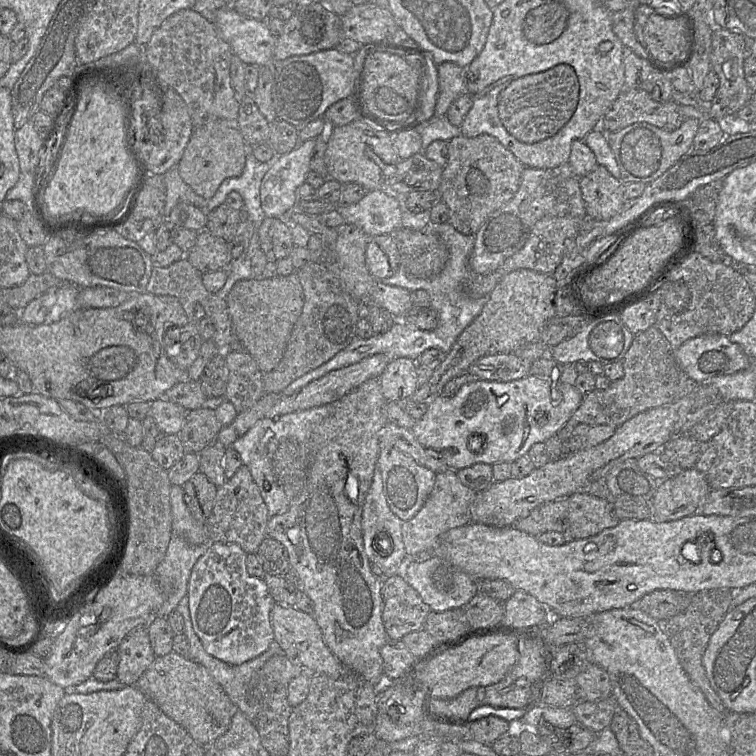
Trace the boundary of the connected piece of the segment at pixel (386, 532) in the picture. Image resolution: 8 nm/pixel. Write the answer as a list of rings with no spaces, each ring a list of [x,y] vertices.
[[[376,466],[371,487],[363,504],[361,521],[364,550],[371,563],[373,563],[373,555],[386,558],[388,556],[380,556],[385,555],[390,549],[394,550],[393,554],[396,553],[399,549],[399,541],[403,541],[402,524],[403,521],[390,510],[387,504],[381,472]]]

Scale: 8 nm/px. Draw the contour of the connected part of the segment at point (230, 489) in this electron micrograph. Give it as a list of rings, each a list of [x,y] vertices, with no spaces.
[[[244,464],[225,483],[217,488],[211,513],[205,522],[210,542],[238,545],[247,554],[256,554],[259,545],[267,536],[269,520],[267,506],[250,470]]]

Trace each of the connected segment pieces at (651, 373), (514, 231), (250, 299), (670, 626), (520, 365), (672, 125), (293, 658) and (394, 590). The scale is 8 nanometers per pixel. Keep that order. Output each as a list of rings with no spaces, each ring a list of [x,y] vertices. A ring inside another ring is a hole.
[[[654,325],[634,335],[623,360],[624,374],[612,381],[605,390],[594,389],[583,395],[582,402],[570,419],[556,433],[559,440],[567,440],[578,424],[609,425],[615,428],[646,410],[672,403],[691,393],[699,384],[678,365],[673,349],[665,336]]]
[[[569,163],[551,169],[523,168],[516,194],[509,202],[491,213],[475,234],[469,259],[471,270],[481,275],[495,271],[524,246],[533,226],[546,216],[587,218],[580,178]]]
[[[297,271],[288,276],[238,281],[227,295],[226,303],[237,338],[262,373],[272,371],[281,361],[303,309],[304,293]]]
[[[728,588],[701,591],[691,595],[690,604],[683,612],[667,620],[657,620],[660,629],[668,637],[685,673],[702,691],[709,704],[723,715],[727,712],[727,709],[711,687],[702,659],[711,636],[730,610],[733,598],[734,591]]]
[[[513,353],[494,354],[474,361],[468,372],[481,380],[509,382],[530,375],[530,364]]]
[[[625,88],[604,115],[600,127],[612,133],[637,122],[646,122],[665,131],[674,131],[685,119],[676,102],[655,101],[644,88]]]
[[[275,603],[270,612],[270,620],[275,643],[293,665],[303,667],[311,675],[325,674],[333,679],[340,678],[348,670],[327,647],[313,616],[295,607]]]
[[[401,575],[381,579],[382,621],[389,640],[423,629],[431,608]]]

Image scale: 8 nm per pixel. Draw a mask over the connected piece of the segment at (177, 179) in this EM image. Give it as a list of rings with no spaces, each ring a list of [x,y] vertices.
[[[178,167],[169,169],[164,175],[166,186],[166,201],[164,219],[166,220],[172,209],[179,203],[190,203],[206,211],[207,201],[187,185],[181,178]]]

